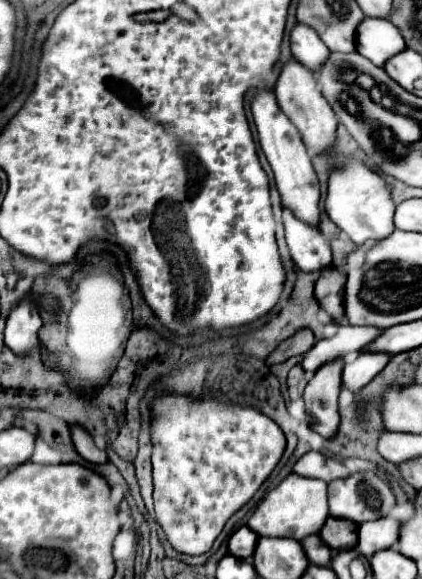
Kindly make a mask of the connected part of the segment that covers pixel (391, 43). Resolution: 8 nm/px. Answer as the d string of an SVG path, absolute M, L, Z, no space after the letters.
M365 16L355 30L355 48L375 66L383 66L385 60L405 48L405 42L389 20Z

